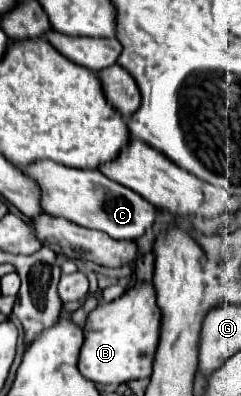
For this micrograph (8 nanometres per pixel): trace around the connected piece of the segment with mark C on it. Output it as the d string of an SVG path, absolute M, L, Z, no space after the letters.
M39 160L39 164L19 170L39 184L43 212L61 216L83 228L101 230L115 240L135 240L143 236L145 230L155 222L157 210L145 198L121 184L115 184L99 170L67 168L61 164L51 164L49 160Z

